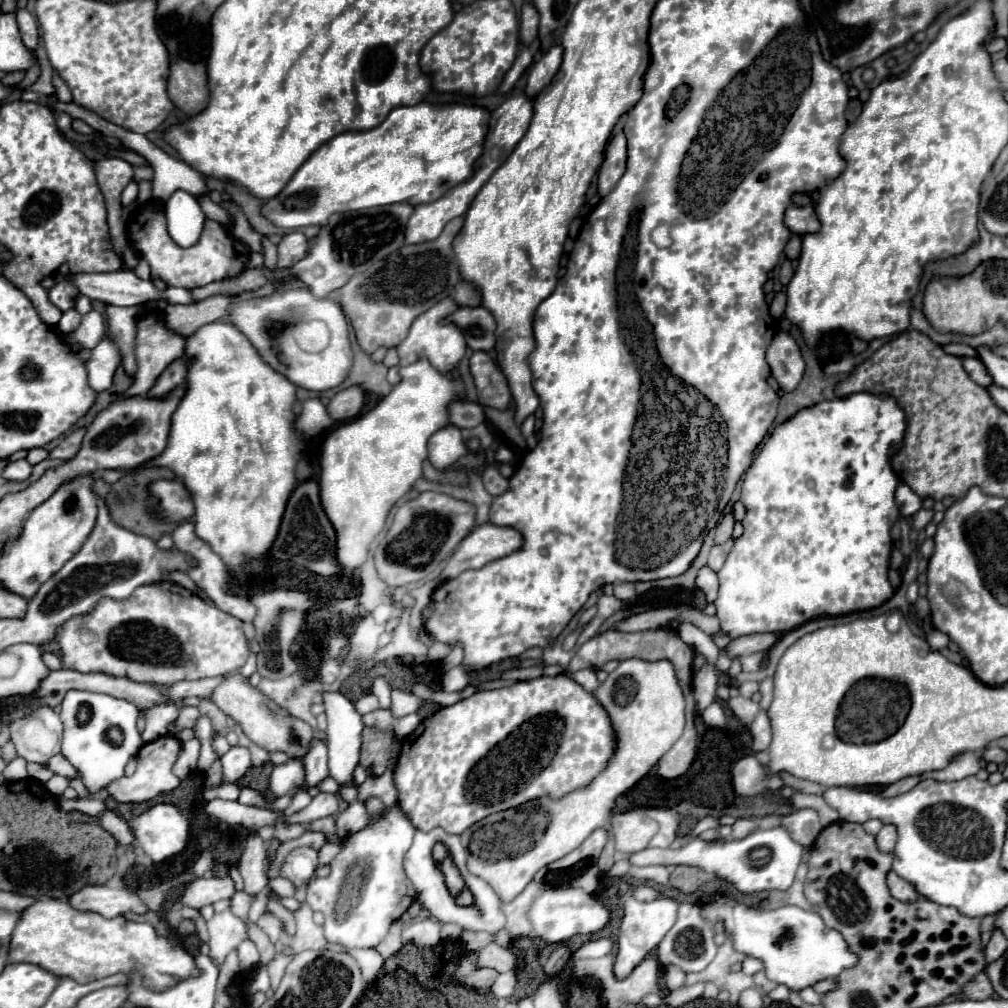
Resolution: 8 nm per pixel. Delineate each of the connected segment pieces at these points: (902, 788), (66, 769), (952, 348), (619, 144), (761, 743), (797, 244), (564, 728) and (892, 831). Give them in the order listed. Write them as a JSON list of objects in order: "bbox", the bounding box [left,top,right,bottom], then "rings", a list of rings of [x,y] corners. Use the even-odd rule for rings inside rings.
[{"bbox":[881,776,921,796],"rings":[[[909,776],[909,778],[903,778],[903,780],[899,780],[899,782],[891,784],[891,786],[887,786],[887,788],[881,792],[881,796],[897,796],[897,794],[905,794],[905,792],[909,792],[911,788],[915,788],[919,782],[921,782],[921,776]]]},{"bbox":[47,754,77,778],"rings":[[[61,754],[53,756],[53,758],[49,760],[47,768],[49,768],[53,774],[61,774],[61,776],[65,776],[65,778],[75,778],[75,776],[77,776],[77,770],[73,770],[73,766],[71,766],[71,764],[67,762],[67,758],[61,756]]]},{"bbox":[945,344,979,358],"rings":[[[947,344],[947,346],[945,346],[945,352],[955,354],[955,356],[963,356],[963,358],[965,358],[965,356],[973,356],[973,358],[977,358],[977,356],[979,356],[975,348],[965,346],[965,344]]]},{"bbox":[599,132,627,196],"rings":[[[617,132],[607,146],[605,162],[601,164],[601,170],[599,170],[599,194],[601,196],[613,190],[617,180],[625,174],[625,168],[627,168],[627,138],[623,132]]]},{"bbox":[751,710,771,750],"rings":[[[759,710],[751,724],[751,734],[753,734],[753,750],[763,750],[771,742],[771,728],[769,728],[769,716],[765,710]]]},{"bbox":[785,234,801,260],"rings":[[[791,234],[791,240],[789,240],[787,246],[785,246],[785,254],[787,254],[787,258],[791,258],[791,260],[799,258],[799,254],[801,254],[801,236],[799,236],[799,234]]]},{"bbox":[393,674,617,834],"rings":[[[565,674],[553,678],[541,676],[499,690],[479,690],[427,716],[419,728],[403,740],[393,784],[401,812],[417,830],[429,832],[439,826],[447,834],[463,834],[469,826],[495,812],[517,808],[545,796],[557,800],[573,790],[587,788],[591,780],[607,768],[615,750],[617,730],[595,694]]]},{"bbox":[875,824,897,852],"rings":[[[885,824],[875,838],[877,838],[879,850],[891,852],[895,848],[895,844],[897,844],[897,828],[893,824]]]}]

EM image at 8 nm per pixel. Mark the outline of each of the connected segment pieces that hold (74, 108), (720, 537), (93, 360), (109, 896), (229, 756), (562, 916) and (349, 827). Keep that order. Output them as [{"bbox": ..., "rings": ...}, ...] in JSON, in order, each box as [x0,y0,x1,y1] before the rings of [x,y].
[{"bbox":[49,96,209,204],"rings":[[[49,96],[49,100],[51,100],[51,104],[55,106],[55,112],[67,112],[71,118],[79,118],[79,120],[87,122],[87,124],[93,126],[99,134],[103,134],[103,136],[113,136],[113,138],[121,140],[129,150],[133,150],[133,152],[137,152],[139,156],[143,156],[143,158],[151,164],[151,168],[153,168],[153,172],[155,172],[153,182],[151,182],[151,184],[153,184],[153,200],[155,200],[155,202],[165,204],[165,200],[167,200],[175,190],[185,190],[185,192],[193,194],[195,198],[201,198],[201,196],[207,196],[207,194],[209,194],[209,186],[207,186],[207,182],[205,182],[205,176],[203,176],[199,170],[195,170],[193,166],[189,166],[189,164],[183,162],[181,158],[175,158],[175,156],[163,152],[163,150],[157,148],[153,142],[149,142],[143,134],[135,134],[135,132],[129,132],[129,130],[125,130],[125,128],[121,128],[121,126],[117,126],[117,124],[111,124],[111,122],[107,122],[105,118],[101,118],[101,116],[93,114],[91,110],[87,110],[87,108],[83,108],[83,106],[77,106],[77,104],[73,104],[73,102],[71,102],[71,104],[63,104],[63,102],[57,100],[57,96]]]},{"bbox":[715,510,735,544],"rings":[[[729,510],[721,518],[721,522],[717,524],[717,528],[715,528],[715,544],[723,544],[723,542],[727,542],[731,538],[733,524],[735,524],[735,516],[733,516],[733,510]]]},{"bbox":[85,338,121,392],"rings":[[[103,338],[91,350],[91,358],[85,364],[87,374],[89,374],[89,386],[95,392],[107,390],[113,384],[113,374],[115,374],[119,362],[121,362],[121,354],[119,354],[117,346],[109,338]]]},{"bbox":[67,884,147,918],"rings":[[[107,884],[101,886],[85,886],[79,892],[71,894],[67,902],[75,910],[83,912],[97,912],[105,918],[115,918],[119,914],[125,914],[129,910],[137,914],[145,914],[147,908],[143,906],[141,898],[127,890],[127,888],[111,888]]]},{"bbox":[221,746,251,784],"rings":[[[235,746],[231,748],[227,754],[223,754],[221,758],[221,766],[223,766],[223,778],[221,784],[229,784],[229,782],[237,782],[251,766],[251,756],[247,748]]]},{"bbox":[529,888,611,942],"rings":[[[577,888],[565,890],[547,890],[543,892],[529,910],[529,920],[539,934],[539,938],[547,942],[563,942],[573,936],[593,936],[601,932],[611,922],[611,912],[599,904],[591,894],[585,894]]]},{"bbox":[335,788,379,838],"rings":[[[357,788],[355,790],[339,790],[339,792],[341,792],[341,798],[349,804],[349,808],[345,812],[337,814],[335,828],[337,828],[339,838],[355,834],[355,832],[367,828],[369,824],[373,824],[375,820],[379,820],[377,814],[369,814],[367,806],[357,800]]]}]

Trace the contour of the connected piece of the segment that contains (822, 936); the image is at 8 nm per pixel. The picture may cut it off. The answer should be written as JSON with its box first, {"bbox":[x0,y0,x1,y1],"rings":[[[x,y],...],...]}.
{"bbox":[701,896,859,990],"rings":[[[717,896],[701,910],[703,918],[723,920],[725,930],[733,936],[735,950],[755,956],[765,964],[765,974],[769,980],[783,984],[791,990],[803,990],[815,986],[821,980],[833,980],[843,970],[857,966],[859,954],[851,952],[845,938],[837,930],[825,932],[825,922],[817,912],[807,912],[797,906],[783,906],[777,910],[755,910],[747,908],[733,898]]]}

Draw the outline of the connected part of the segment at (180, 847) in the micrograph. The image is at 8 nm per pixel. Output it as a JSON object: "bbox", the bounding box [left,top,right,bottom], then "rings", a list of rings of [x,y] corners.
{"bbox":[131,804,189,862],"rings":[[[155,804],[131,822],[141,850],[153,860],[163,862],[185,850],[189,840],[189,818],[173,804]]]}

